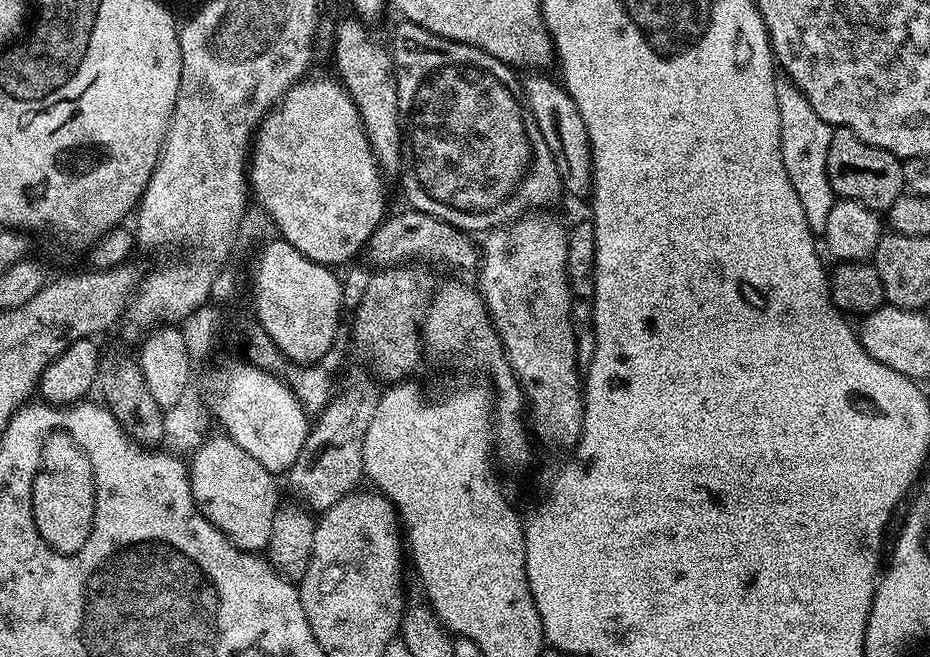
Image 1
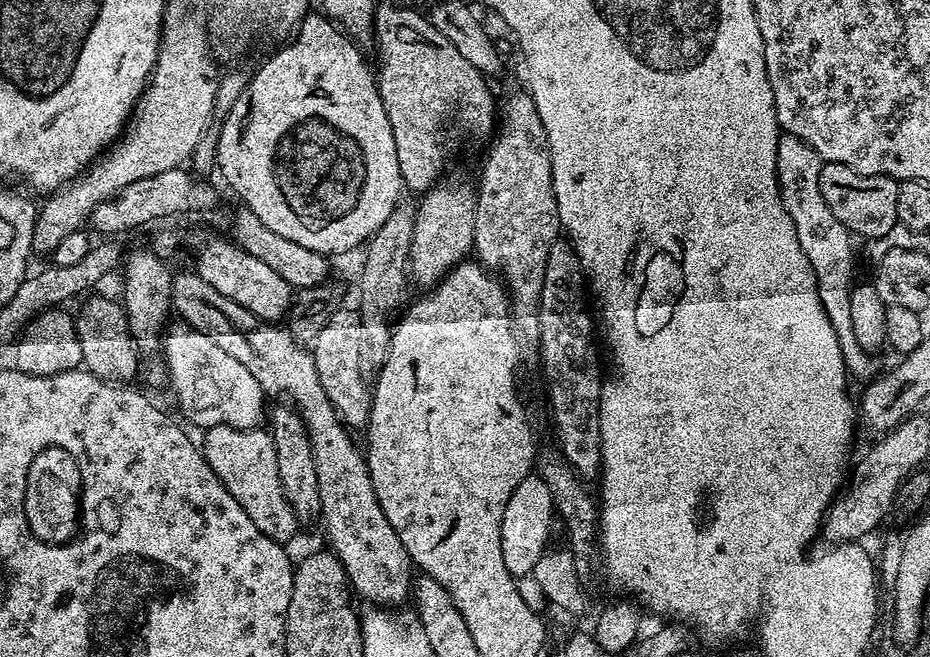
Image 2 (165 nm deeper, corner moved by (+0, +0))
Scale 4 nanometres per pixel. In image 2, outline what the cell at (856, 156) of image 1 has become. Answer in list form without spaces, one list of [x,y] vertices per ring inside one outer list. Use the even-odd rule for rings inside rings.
[[[824,162],[820,165],[820,185],[826,206],[830,206],[834,218],[838,218],[838,222],[842,222],[842,226],[846,226],[853,237],[880,240],[897,231],[899,180],[889,176],[863,176],[845,164]]]

